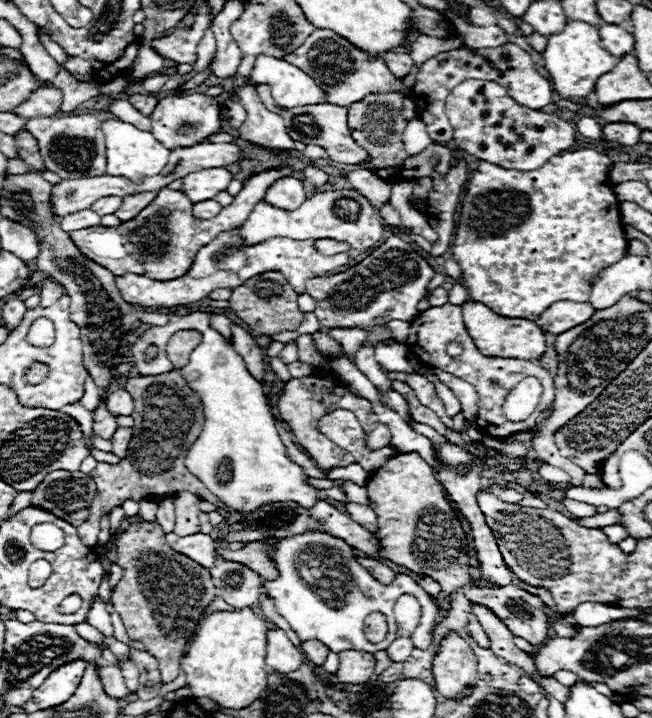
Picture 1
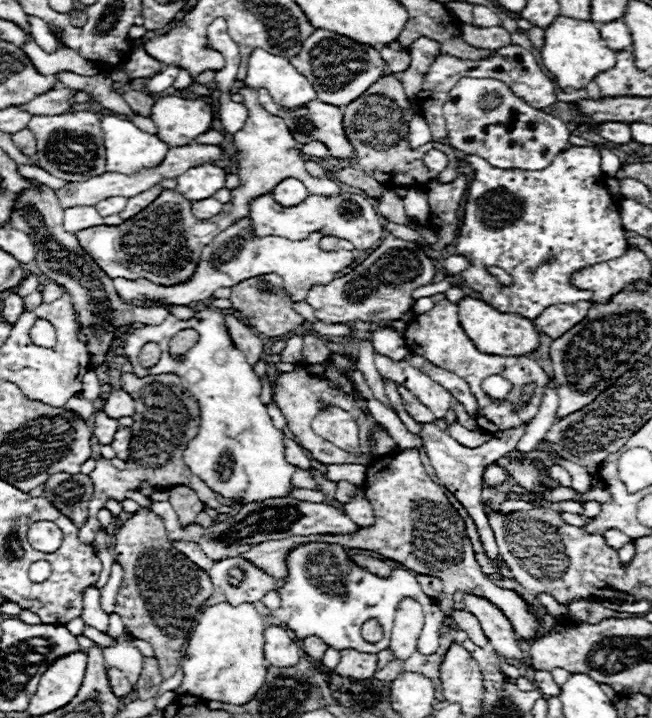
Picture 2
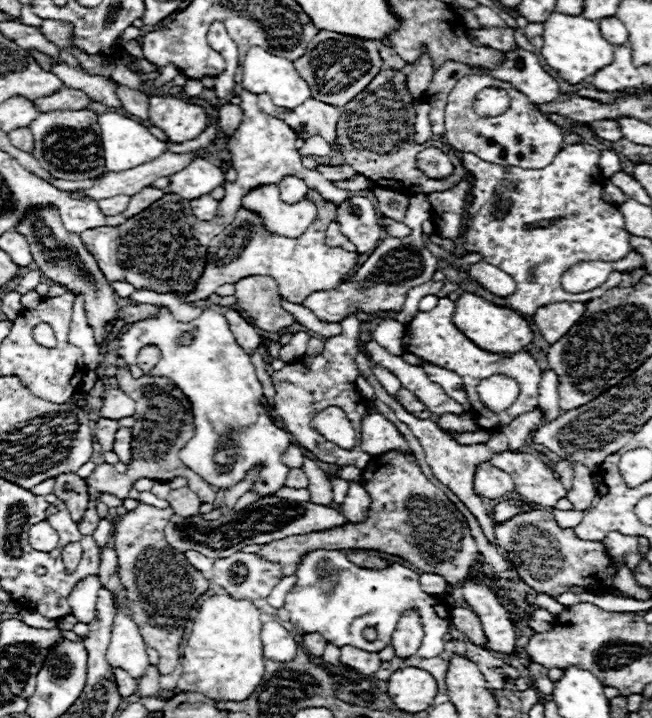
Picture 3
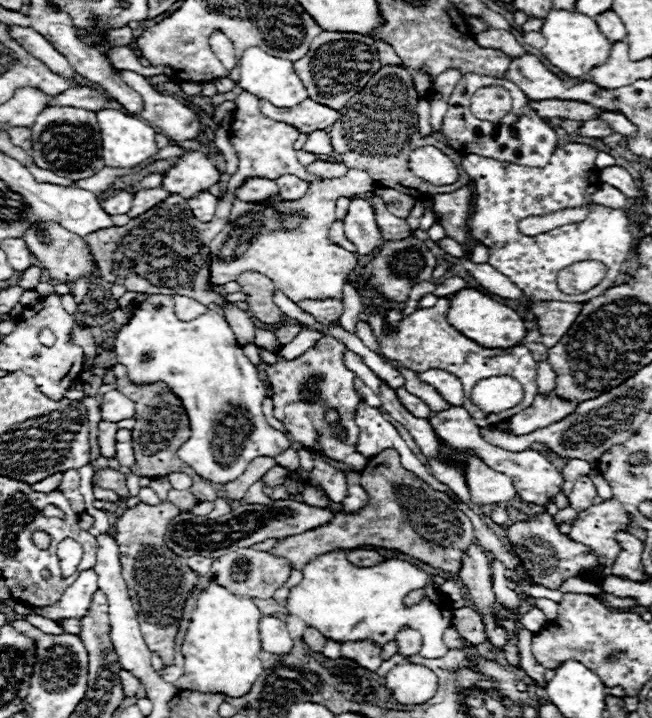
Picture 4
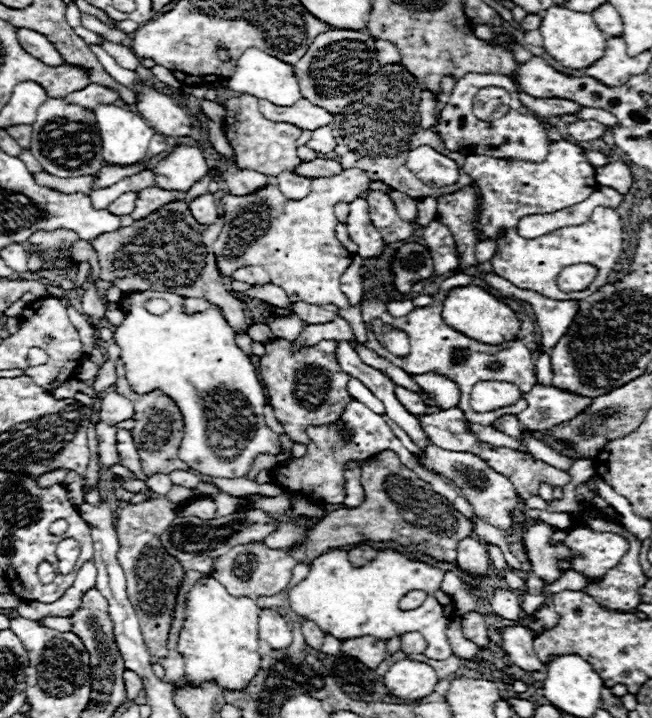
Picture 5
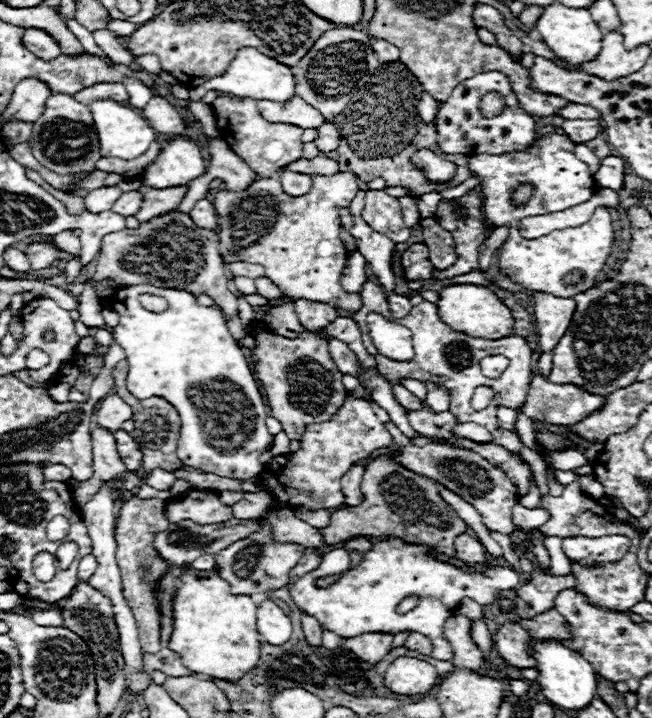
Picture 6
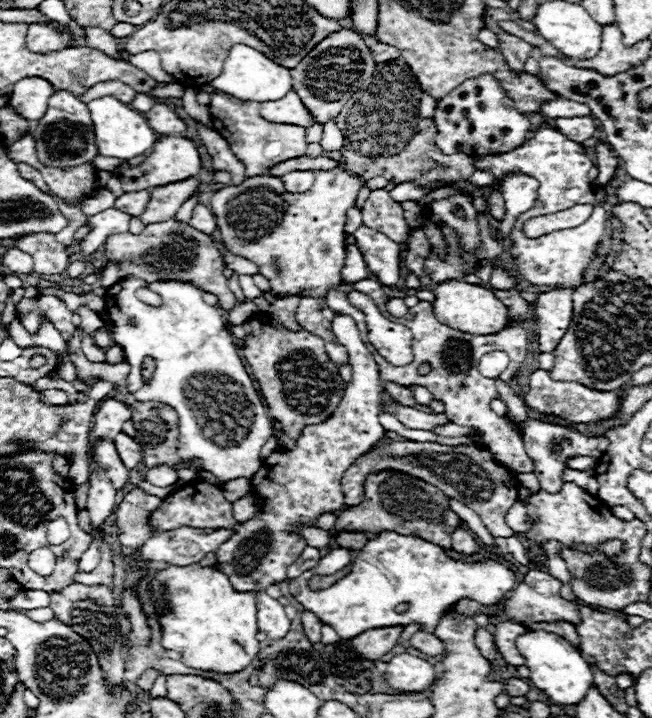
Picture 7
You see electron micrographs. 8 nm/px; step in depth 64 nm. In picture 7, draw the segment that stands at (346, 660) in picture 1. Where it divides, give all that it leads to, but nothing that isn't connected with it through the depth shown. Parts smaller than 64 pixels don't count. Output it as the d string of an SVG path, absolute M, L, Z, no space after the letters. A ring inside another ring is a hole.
M386 626L386 628L374 628L364 634L358 634L350 640L350 644L356 648L358 654L362 654L366 660L378 660L390 648L398 642L404 626Z

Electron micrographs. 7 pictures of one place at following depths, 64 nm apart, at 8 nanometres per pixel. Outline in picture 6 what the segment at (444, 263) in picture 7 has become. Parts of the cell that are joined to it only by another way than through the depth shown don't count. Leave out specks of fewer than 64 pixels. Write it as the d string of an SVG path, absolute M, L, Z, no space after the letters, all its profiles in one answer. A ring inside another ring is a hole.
M470 190L466 196L458 198L470 214L466 222L458 222L452 212L452 202L442 200L438 204L436 220L444 230L448 230L454 238L454 250L456 250L456 262L444 270L444 276L432 276L434 280L450 280L460 274L468 274L478 268L478 256L480 256L480 244L488 240L488 224L482 214L482 198L476 190Z

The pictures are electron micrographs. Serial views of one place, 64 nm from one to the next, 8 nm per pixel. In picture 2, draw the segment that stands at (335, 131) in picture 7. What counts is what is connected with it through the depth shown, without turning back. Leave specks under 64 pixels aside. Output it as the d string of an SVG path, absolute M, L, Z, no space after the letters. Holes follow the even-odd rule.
M312 140L312 142L302 146L302 154L314 156L314 158L326 158L328 156L328 148L320 140Z

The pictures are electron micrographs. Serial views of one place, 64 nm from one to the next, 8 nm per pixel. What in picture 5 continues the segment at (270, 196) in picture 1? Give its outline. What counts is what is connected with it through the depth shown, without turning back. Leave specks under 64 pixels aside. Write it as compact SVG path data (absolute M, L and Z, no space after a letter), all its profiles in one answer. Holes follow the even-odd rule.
M280 172L276 176L278 188L284 192L284 196L288 196L290 200L300 200L310 192L310 178L298 176L294 172Z

